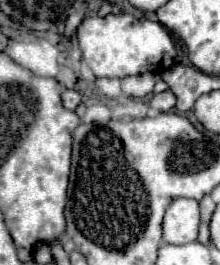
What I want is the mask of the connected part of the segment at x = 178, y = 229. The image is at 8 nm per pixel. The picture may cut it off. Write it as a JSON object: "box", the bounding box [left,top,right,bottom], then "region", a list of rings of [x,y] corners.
{"box":[162,198,200,244],"region":[[[176,198],[164,214],[162,238],[168,244],[194,242],[198,238],[198,224],[200,224],[198,202],[190,198]]]}

